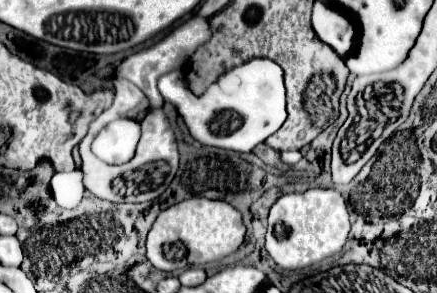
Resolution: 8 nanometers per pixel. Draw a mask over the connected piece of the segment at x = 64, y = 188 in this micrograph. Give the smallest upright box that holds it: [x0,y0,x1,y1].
[51,167,85,209]

